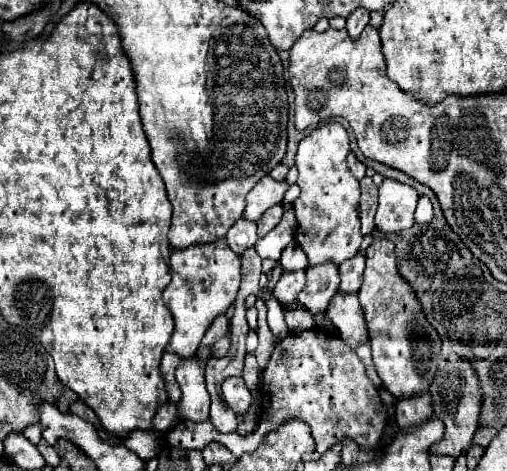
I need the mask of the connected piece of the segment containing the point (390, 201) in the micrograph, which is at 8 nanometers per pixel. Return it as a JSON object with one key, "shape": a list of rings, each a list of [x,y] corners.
{"shape":[[[385,178],[379,186],[379,208],[375,214],[375,226],[385,232],[399,232],[411,228],[415,224],[415,206],[417,206],[417,190],[403,182]]]}

